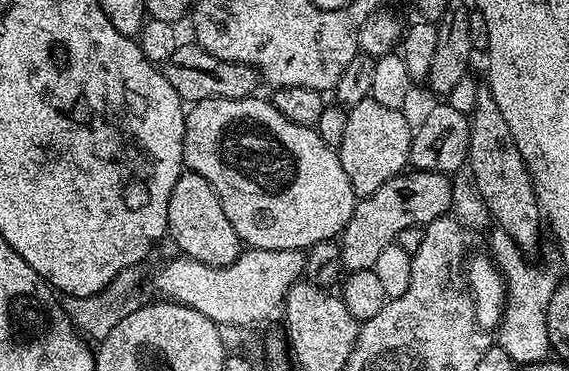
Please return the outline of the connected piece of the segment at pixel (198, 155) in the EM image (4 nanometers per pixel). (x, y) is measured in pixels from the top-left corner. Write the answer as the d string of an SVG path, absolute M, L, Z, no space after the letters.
M267 98L256 99L203 99L201 103L193 103L187 108L184 116L184 165L187 170L198 173L210 181L214 193L218 193L218 201L222 201L222 209L234 225L234 233L238 233L241 244L245 248L258 250L305 250L327 239L335 240L343 232L356 208L358 197L350 185L350 177L346 177L346 169L342 169L337 148L326 144L319 136L316 127L299 127L294 121L286 121L278 109Z

